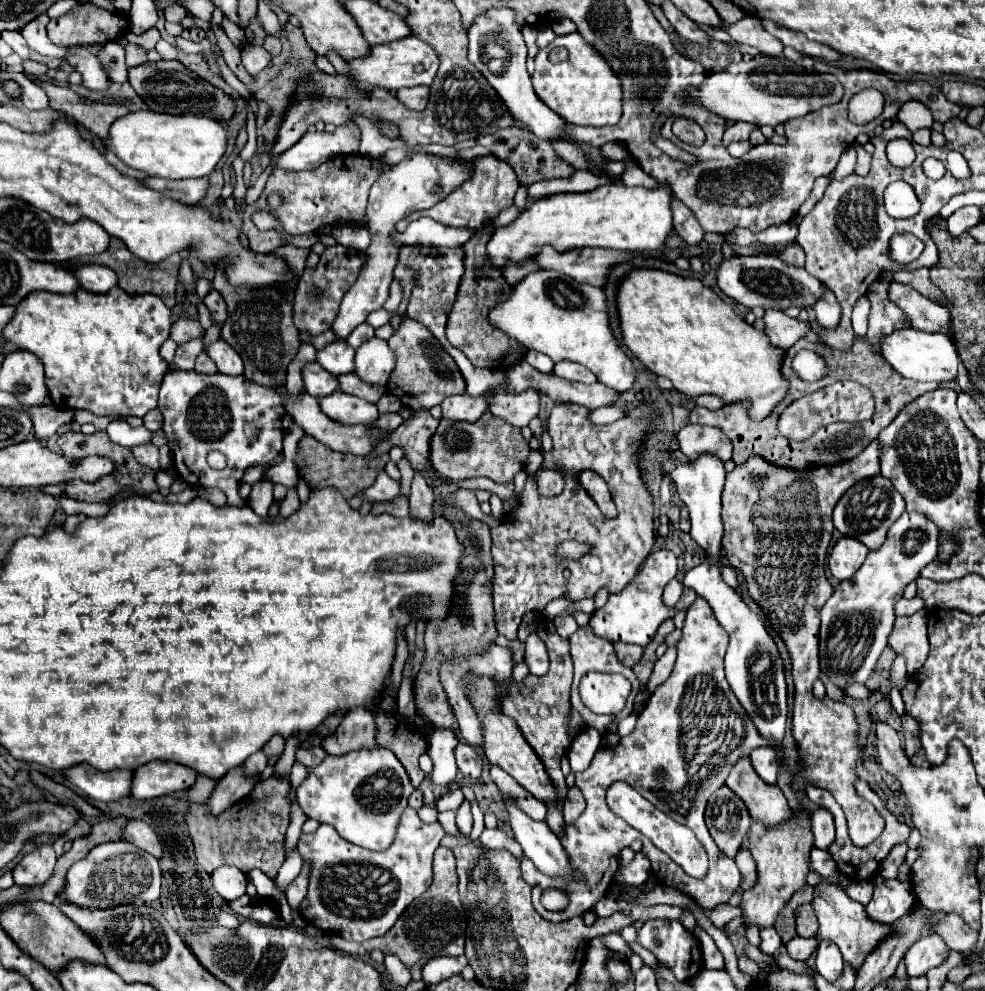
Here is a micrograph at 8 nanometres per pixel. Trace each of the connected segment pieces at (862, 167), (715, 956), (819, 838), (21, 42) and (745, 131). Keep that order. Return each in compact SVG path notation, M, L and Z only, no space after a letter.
M853 144L857 148L857 164L855 164L855 174L867 174L869 172L869 166L871 166L871 154L867 154L863 150L861 144Z
M697 928L693 934L697 936L697 940L701 940L703 966L709 968L709 970L725 970L725 960L723 960L723 956L721 956L721 952L717 950L713 938L711 938L703 928Z
M817 808L811 812L811 828L815 834L815 846L827 850L835 840L835 824L831 812L827 808Z
M3 32L1 34L3 40L13 48L13 52L17 52L21 56L21 60L29 60L29 46L25 44L25 38L19 32Z
M737 122L727 126L725 134L723 134L723 146L729 146L731 142L739 142L739 140L749 140L749 132L757 128L753 124L745 124L745 122Z

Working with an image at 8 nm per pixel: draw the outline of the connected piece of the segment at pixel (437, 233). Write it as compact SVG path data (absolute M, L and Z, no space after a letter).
M419 218L419 220L411 222L403 234L395 232L393 240L397 244L409 244L409 246L449 246L449 248L455 248L455 246L463 246L473 234L475 234L475 230L449 228L449 226L441 226L439 222L435 222L431 218Z

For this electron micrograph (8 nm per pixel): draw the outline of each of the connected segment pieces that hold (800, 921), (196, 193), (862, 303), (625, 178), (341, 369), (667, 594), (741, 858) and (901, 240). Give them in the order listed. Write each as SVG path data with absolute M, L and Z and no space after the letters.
M801 904L795 910L795 924L797 924L797 934L803 938L813 938L817 936L819 930L819 922L815 916L815 910L811 904Z
M195 178L195 180L173 180L171 186L163 192L175 200L187 202L187 204L197 204L199 200L205 198L209 188L209 178Z
M863 296L853 306L853 330L861 338L865 338L865 334L867 334L867 314L869 314L869 300Z
M627 156L625 158L625 162L629 164L627 166L627 170L625 170L625 174L621 176L621 182L625 184L625 186L643 186L643 188L649 188L649 190L653 190L653 188L657 188L657 180L653 180L649 174L645 174L637 164L633 164L633 160Z
M337 340L325 346L321 352L317 352L317 362L333 376L355 372L353 358L355 358L355 350L345 340Z
M671 580L671 582L667 584L665 592L663 592L663 600L665 600L665 604L673 608L673 606L677 604L677 600L679 600L681 592L683 592L683 584L681 584L679 580Z
M747 846L741 848L741 852L735 856L735 862L741 870L741 890L751 890L757 884L757 868Z
M897 234L891 240L891 258L897 262L913 262L923 250L923 242L911 234Z

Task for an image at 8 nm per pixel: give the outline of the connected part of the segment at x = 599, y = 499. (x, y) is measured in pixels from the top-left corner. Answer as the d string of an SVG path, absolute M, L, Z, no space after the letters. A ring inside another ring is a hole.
M583 470L579 474L579 483L587 490L587 494L595 500L595 504L599 506L599 510L601 510L607 518L615 516L615 504L613 504L611 498L609 498L609 488L607 488L605 480L603 480L597 472L593 470Z

